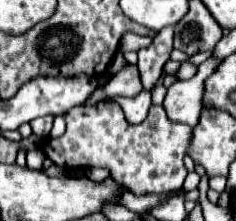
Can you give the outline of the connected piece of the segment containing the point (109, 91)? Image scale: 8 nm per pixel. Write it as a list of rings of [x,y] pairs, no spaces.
[[[128,65],[124,69],[120,69],[110,83],[106,83],[104,87],[96,89],[94,93],[88,98],[88,101],[83,106],[94,105],[96,102],[106,99],[106,97],[134,97],[142,91],[142,83],[140,83],[140,75],[138,69],[134,65]]]

